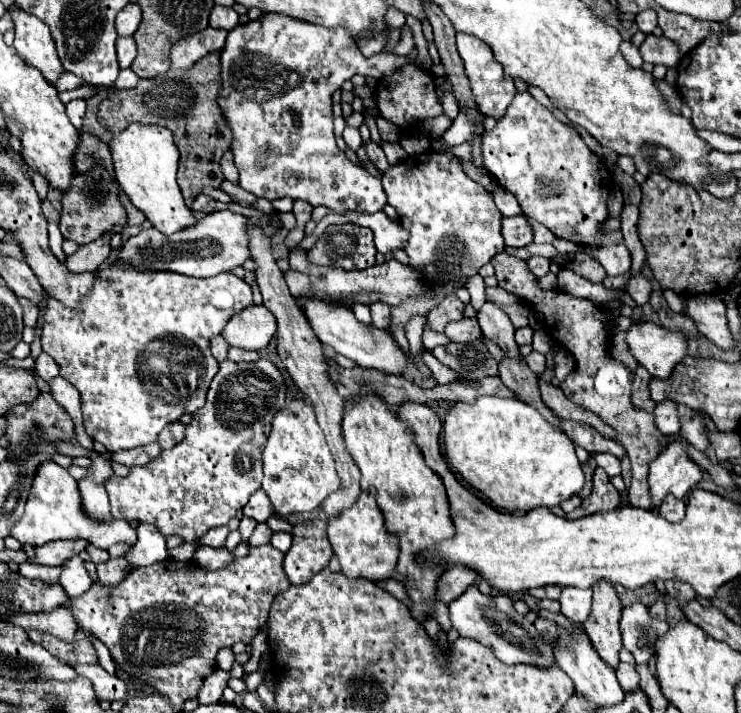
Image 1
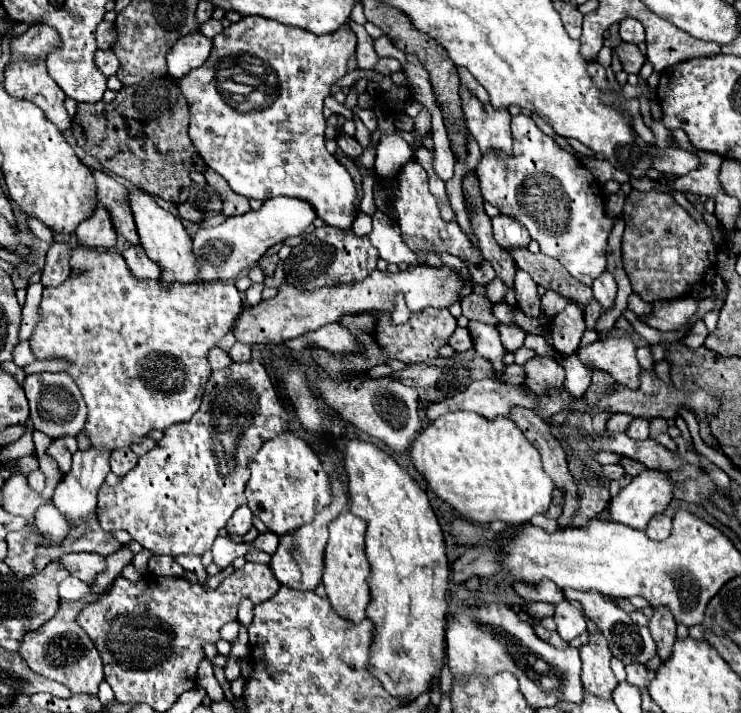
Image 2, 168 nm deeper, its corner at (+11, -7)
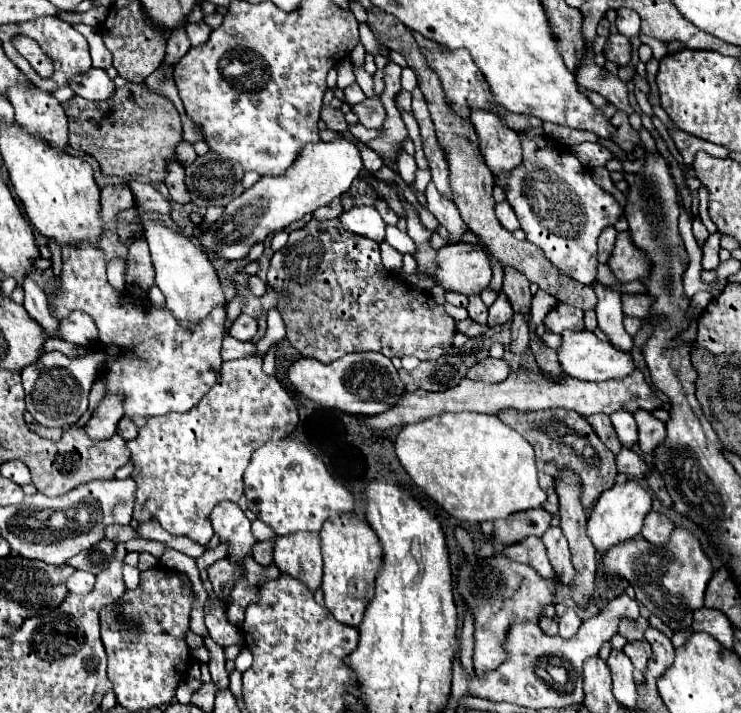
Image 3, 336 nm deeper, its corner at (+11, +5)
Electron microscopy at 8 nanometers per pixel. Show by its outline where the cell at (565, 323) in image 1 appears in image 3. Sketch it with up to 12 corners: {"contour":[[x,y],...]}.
{"contour":[[558,304],[544,318],[550,332],[584,328],[584,312]]}

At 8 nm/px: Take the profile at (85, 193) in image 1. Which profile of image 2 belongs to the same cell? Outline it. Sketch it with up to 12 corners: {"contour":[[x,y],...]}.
{"contour":[[52,242],[42,270],[44,286],[58,286],[70,276],[68,242]]}

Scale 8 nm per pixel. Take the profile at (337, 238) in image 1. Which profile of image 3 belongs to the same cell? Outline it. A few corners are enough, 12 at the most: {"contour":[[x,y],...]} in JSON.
{"contour":[[312,218],[274,252],[288,342],[436,360],[456,322]]}

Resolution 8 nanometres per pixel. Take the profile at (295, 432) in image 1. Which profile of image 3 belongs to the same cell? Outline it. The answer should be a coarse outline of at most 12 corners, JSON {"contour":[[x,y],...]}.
{"contour":[[296,438],[268,442],[244,496],[276,536],[318,534],[352,494]]}

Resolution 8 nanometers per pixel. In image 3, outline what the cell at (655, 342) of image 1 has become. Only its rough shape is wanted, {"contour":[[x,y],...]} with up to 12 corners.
{"contour":[[564,330],[564,372],[602,382],[634,370],[630,354],[588,330]]}

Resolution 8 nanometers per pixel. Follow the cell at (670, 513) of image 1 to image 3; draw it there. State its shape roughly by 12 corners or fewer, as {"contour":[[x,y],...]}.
{"contour":[[658,512],[644,520],[640,536],[666,544],[674,524]]}

